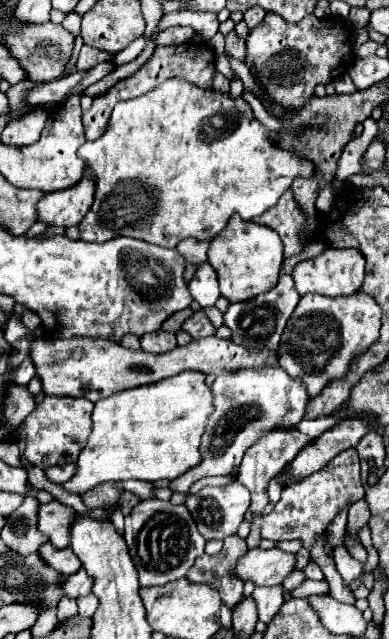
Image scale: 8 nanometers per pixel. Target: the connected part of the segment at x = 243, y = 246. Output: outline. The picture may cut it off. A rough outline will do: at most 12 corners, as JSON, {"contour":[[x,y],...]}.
{"contour":[[232,216],[208,262],[230,304],[272,290],[284,262],[272,228]]}

